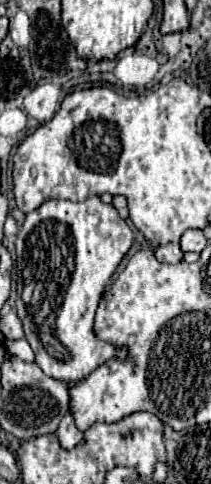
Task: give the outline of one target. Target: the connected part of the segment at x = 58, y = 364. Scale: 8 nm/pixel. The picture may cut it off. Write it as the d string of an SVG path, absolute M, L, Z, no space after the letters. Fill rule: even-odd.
M90 196L82 202L50 198L40 208L26 214L22 232L18 232L18 238L16 238L16 254L18 254L16 310L24 324L26 340L36 354L36 364L42 368L46 376L62 382L78 382L88 378L100 364L112 358L128 360L126 348L118 348L114 344L106 344L104 340L98 340L94 332L94 314L110 276L114 274L124 254L130 250L132 242L134 242L132 230L118 216L114 204L104 204L98 196ZM68 250L72 250L74 264L76 264L70 276L70 284L68 284Z

